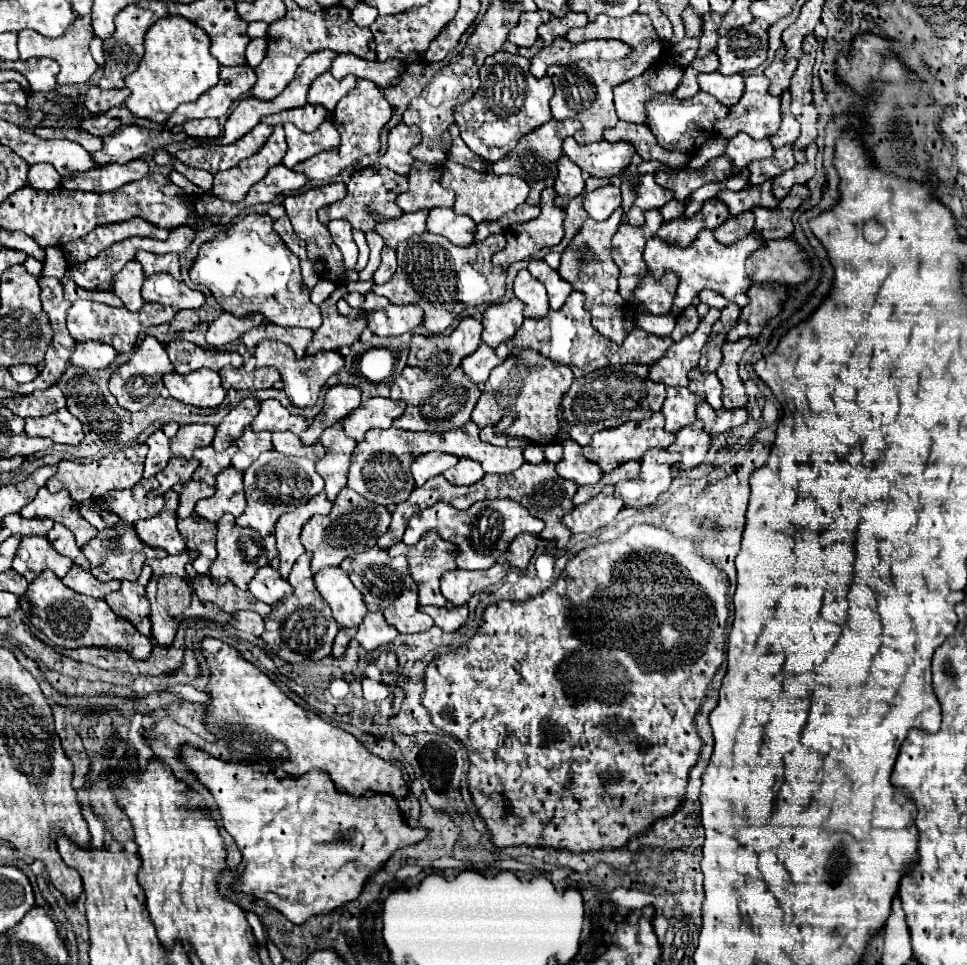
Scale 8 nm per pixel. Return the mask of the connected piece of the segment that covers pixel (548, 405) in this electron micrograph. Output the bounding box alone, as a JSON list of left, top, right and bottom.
[472,350,574,446]

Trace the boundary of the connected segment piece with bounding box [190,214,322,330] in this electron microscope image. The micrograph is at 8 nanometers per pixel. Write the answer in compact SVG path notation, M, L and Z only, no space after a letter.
M248 214L230 230L204 242L190 268L190 280L206 286L218 304L234 316L260 312L278 326L320 328L320 308L310 302L310 290L302 282L298 258L286 248L280 234L274 232L272 218L266 214Z

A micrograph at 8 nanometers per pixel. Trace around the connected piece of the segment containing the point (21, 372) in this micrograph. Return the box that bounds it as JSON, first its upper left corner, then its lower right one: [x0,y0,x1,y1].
[8,366,38,382]

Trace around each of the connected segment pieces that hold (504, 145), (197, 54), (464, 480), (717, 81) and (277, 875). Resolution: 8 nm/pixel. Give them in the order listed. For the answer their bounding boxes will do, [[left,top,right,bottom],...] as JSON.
[[454,54,554,162],[126,16,218,124],[444,458,484,486],[698,72,744,106],[180,744,426,924]]

